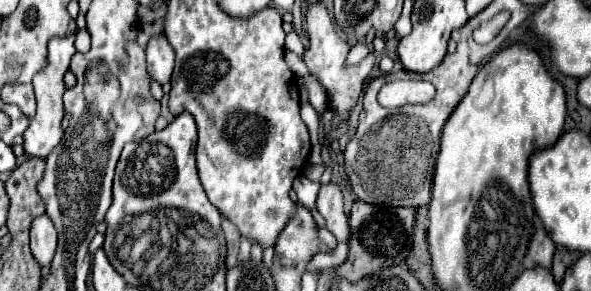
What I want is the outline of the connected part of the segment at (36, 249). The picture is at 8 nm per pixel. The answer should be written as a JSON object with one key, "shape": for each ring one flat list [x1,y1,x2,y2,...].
{"shape":[[43,214,35,218,31,224,31,252,43,268,49,268,55,256,55,248,57,248,57,230,51,218]]}

